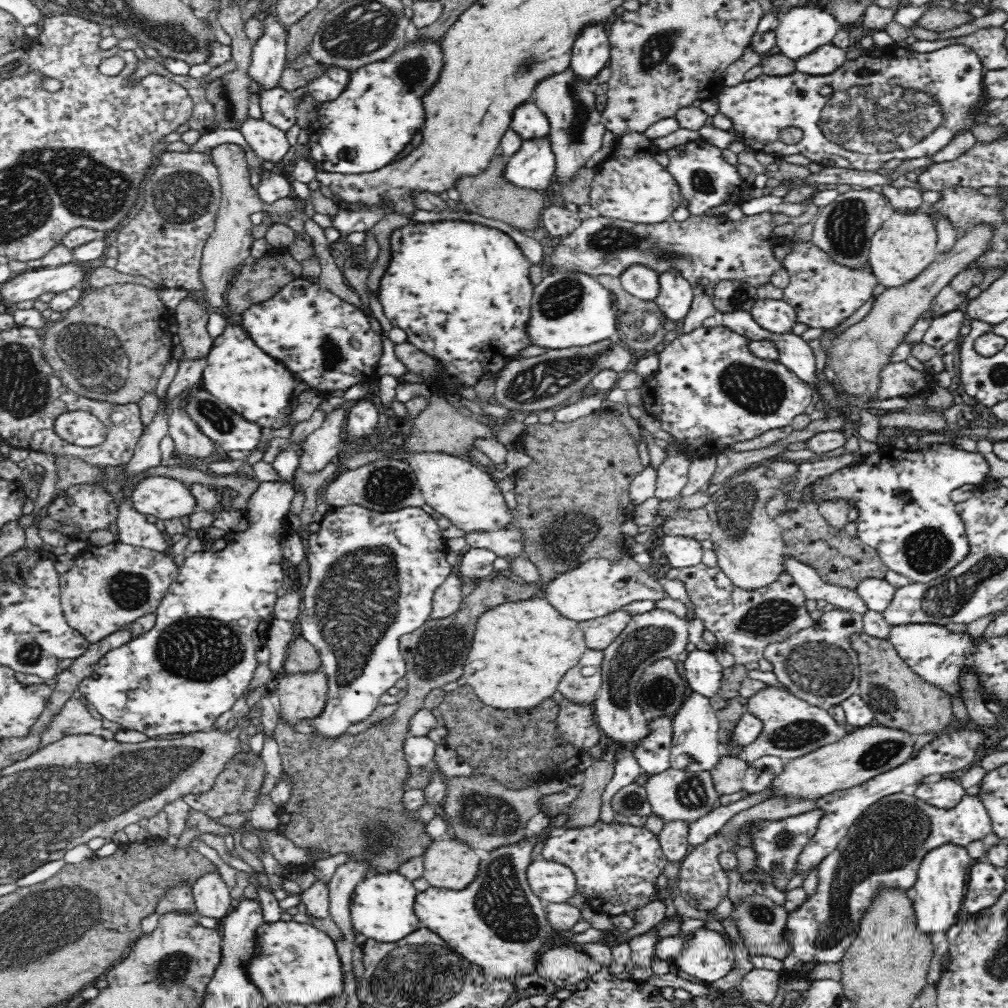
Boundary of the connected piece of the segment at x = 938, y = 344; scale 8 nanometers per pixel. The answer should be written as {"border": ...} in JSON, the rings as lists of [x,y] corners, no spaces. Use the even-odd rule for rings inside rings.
{"border":[[[963,309],[934,318],[923,336],[923,342],[928,346],[932,346],[932,348],[942,348],[948,342],[956,339],[960,327],[966,324],[967,321]]]}

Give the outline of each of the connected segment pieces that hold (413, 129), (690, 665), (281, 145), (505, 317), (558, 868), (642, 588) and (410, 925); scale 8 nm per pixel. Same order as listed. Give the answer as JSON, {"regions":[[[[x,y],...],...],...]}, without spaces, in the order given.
{"regions":[[[[418,37],[399,47],[388,59],[366,64],[349,73],[347,87],[334,99],[318,102],[316,118],[309,124],[308,158],[318,171],[336,174],[364,174],[380,170],[402,152],[424,128],[423,98],[436,86],[444,70],[445,55],[441,39]]],[[[692,650],[684,664],[684,678],[692,691],[710,698],[717,694],[723,674],[715,653],[710,650]]],[[[248,117],[237,128],[258,158],[278,162],[288,152],[286,133],[263,118]]],[[[462,219],[438,220],[432,222],[411,221],[407,225],[398,227],[391,232],[390,254],[388,268],[386,268],[385,273],[379,281],[379,289],[377,290],[378,298],[390,324],[392,324],[394,328],[404,330],[408,336],[407,341],[409,343],[412,343],[416,348],[420,348],[420,350],[430,354],[430,356],[440,359],[440,363],[444,365],[446,372],[440,374],[438,378],[431,382],[433,394],[448,398],[451,393],[455,393],[450,391],[447,386],[451,382],[474,387],[482,370],[489,372],[495,380],[495,372],[498,369],[501,369],[505,364],[508,364],[508,362],[520,358],[517,356],[516,352],[529,345],[525,324],[530,316],[531,298],[533,297],[534,286],[530,283],[530,276],[528,275],[531,264],[520,250],[520,247],[516,244],[516,241],[514,241],[508,233],[480,222]]],[[[534,859],[528,866],[526,877],[532,892],[545,904],[564,903],[577,892],[576,874],[556,861]]],[[[626,555],[620,560],[592,558],[580,568],[557,576],[547,584],[544,596],[562,616],[577,623],[599,619],[636,601],[657,601],[667,597],[662,581],[651,578],[642,565]]],[[[380,872],[368,874],[354,890],[350,915],[352,926],[367,939],[378,940],[382,943],[396,943],[408,934],[420,928],[418,918],[414,916],[415,898],[418,892],[403,874],[396,872]]]]}

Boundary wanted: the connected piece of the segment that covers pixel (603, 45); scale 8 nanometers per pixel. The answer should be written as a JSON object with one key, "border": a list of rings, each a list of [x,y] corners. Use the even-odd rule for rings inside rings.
{"border":[[[590,23],[580,29],[571,55],[570,67],[589,82],[610,60],[611,45],[606,23]]]}

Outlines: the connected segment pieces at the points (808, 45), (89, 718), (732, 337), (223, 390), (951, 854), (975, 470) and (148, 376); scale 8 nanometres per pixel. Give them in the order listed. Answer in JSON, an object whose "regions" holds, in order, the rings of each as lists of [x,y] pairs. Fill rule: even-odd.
{"regions":[[[[808,3],[783,11],[774,31],[782,54],[796,61],[832,43],[840,27],[840,22],[826,8]]],[[[70,699],[54,722],[41,734],[39,748],[46,748],[66,736],[97,734],[102,730],[102,718],[96,715],[83,699]]],[[[721,325],[682,332],[657,350],[658,368],[639,388],[644,410],[662,423],[664,431],[684,443],[682,450],[668,446],[668,459],[657,471],[655,497],[660,502],[678,496],[686,484],[688,466],[695,458],[714,455],[738,441],[752,439],[769,430],[791,425],[792,420],[804,414],[812,404],[813,386],[808,381],[800,379],[778,360],[756,358],[750,352],[749,342],[744,336]]],[[[226,325],[222,334],[213,339],[202,378],[208,393],[266,432],[280,428],[292,413],[288,402],[294,388],[292,375],[282,364],[260,352],[240,325]]],[[[948,843],[928,851],[919,864],[916,884],[908,891],[912,900],[918,928],[930,936],[934,932],[948,931],[957,922],[960,906],[964,902],[964,876],[972,866],[972,857],[962,845]]],[[[884,442],[879,444],[876,452],[864,455],[863,460],[854,466],[840,468],[828,476],[822,476],[811,482],[810,498],[818,507],[830,500],[847,502],[848,506],[858,513],[856,522],[859,540],[877,550],[890,570],[908,576],[912,583],[925,583],[955,567],[969,551],[970,544],[966,537],[964,522],[961,522],[955,503],[950,500],[950,494],[964,484],[975,486],[990,476],[989,461],[977,450],[967,452],[951,442],[946,444],[940,442],[913,451],[903,450]]],[[[112,284],[104,288],[86,290],[81,299],[56,322],[50,323],[41,331],[42,348],[41,353],[48,364],[52,367],[56,378],[59,378],[69,390],[78,395],[90,398],[94,401],[108,402],[110,404],[126,405],[138,403],[146,392],[156,391],[156,383],[160,374],[162,374],[164,364],[172,357],[172,339],[168,331],[168,312],[167,308],[160,302],[156,289],[146,288],[140,284]]]]}

